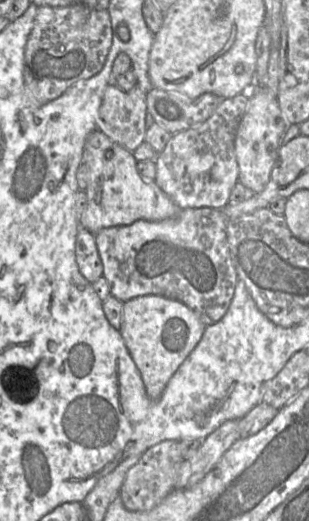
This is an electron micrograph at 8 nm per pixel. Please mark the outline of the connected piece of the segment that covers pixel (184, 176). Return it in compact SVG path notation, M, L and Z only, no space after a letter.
M242 91L232 98L220 101L212 115L196 127L180 131L171 136L164 150L154 159L156 185L180 208L209 207L221 210L229 201L232 188L238 182L238 164L234 151L234 140L238 125L246 111L249 91Z

